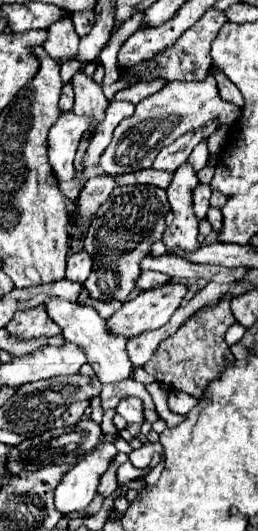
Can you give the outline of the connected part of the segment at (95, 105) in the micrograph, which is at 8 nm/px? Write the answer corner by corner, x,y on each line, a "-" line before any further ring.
76,72
72,84
76,94
72,112
78,116
90,116
92,122
88,126
88,132
94,132
96,126
104,120
108,108
108,100
102,94
102,86
96,84
92,78
88,78
84,72

